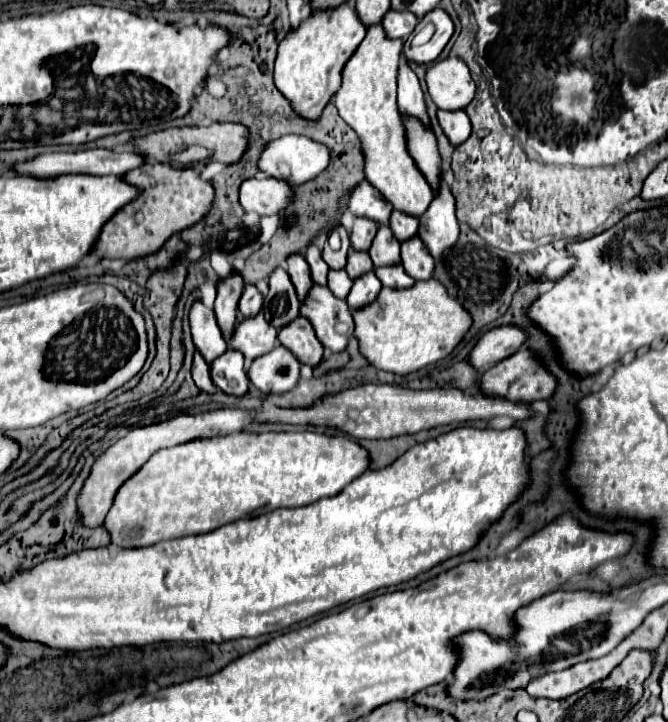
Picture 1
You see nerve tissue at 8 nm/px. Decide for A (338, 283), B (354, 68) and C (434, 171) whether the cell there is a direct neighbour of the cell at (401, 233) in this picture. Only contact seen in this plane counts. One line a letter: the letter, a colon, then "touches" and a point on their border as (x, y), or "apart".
A: apart
B: touches (406, 214)
C: apart

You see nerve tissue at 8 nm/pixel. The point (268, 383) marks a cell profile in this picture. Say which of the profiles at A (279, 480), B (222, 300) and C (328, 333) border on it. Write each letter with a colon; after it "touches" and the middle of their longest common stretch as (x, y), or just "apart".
A: apart
B: apart
C: apart

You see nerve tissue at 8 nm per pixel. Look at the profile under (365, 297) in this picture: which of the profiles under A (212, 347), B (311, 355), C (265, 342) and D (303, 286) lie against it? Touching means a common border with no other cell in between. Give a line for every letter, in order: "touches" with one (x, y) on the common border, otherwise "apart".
A: apart
B: apart
C: apart
D: apart

